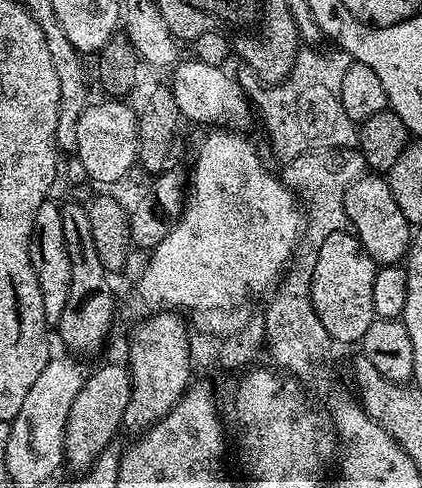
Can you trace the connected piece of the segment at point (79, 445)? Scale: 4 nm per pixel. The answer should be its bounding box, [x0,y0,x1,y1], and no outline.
[65,363,131,470]

